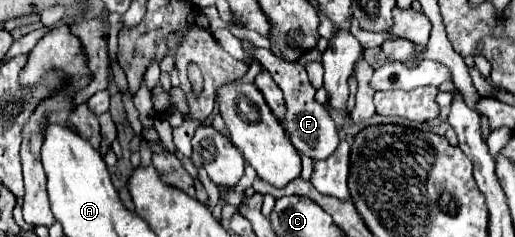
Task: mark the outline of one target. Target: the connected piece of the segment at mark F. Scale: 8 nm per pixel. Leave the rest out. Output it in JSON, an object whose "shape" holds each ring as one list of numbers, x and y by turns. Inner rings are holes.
{"shape":[[254,48,254,58,258,58,262,62,262,66,272,74,278,88,284,92,286,118,282,118,280,124,284,126,284,132,288,134,292,146,300,154,306,154,312,160,328,158,328,138,338,138,336,126,334,126,334,120,332,120,328,108,316,100,316,96,314,96,316,90,308,82,304,66,300,62,288,62,284,58,278,58,266,48]]}

